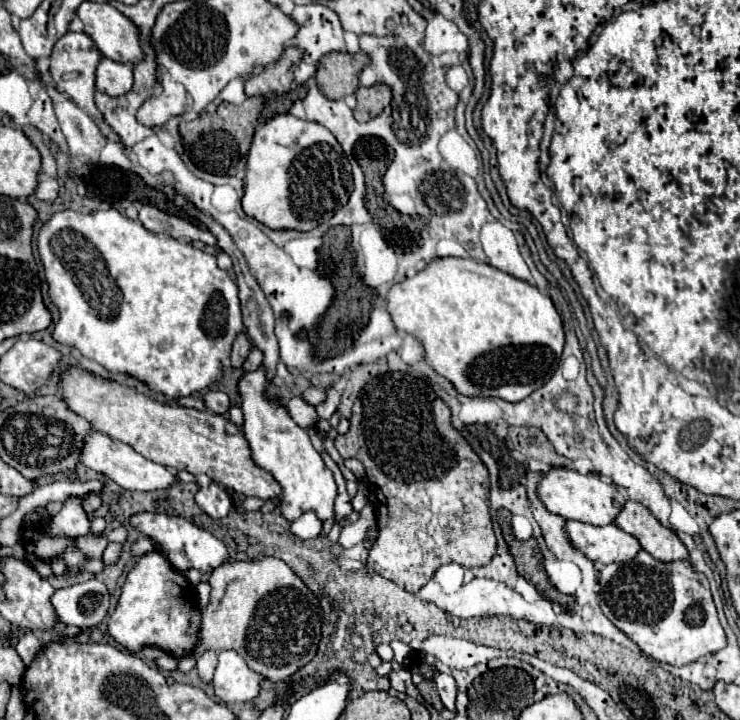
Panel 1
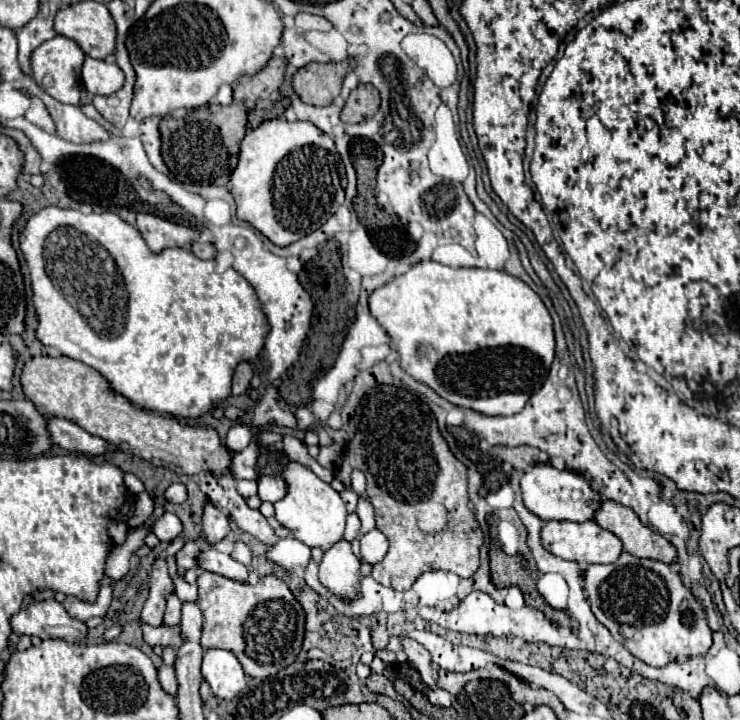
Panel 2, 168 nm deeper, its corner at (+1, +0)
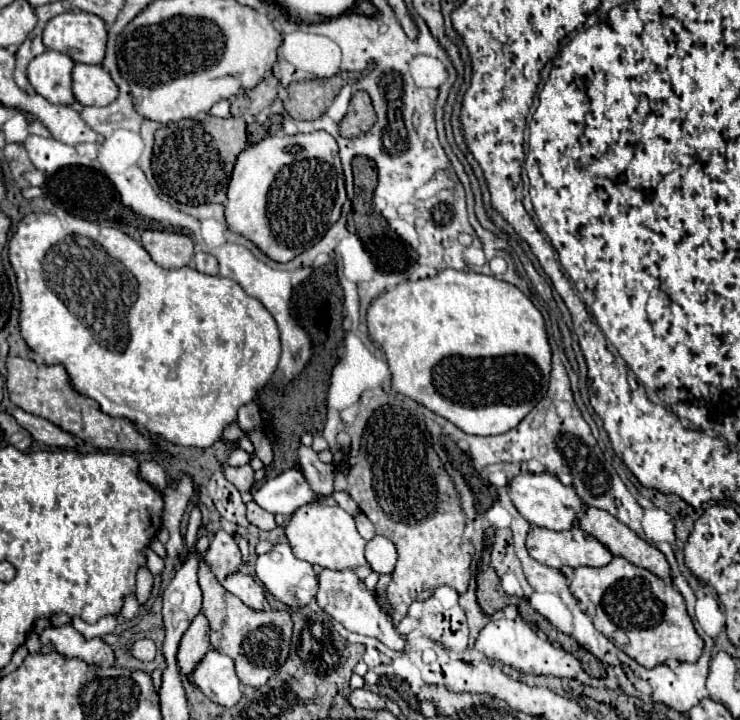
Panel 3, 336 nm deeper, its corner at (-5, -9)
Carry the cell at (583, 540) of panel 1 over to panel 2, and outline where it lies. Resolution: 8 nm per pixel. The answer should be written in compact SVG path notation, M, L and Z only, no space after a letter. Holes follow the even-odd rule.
M594 520L590 522L546 522L542 528L542 544L548 552L554 556L560 556L564 560L576 560L582 564L612 564L622 554L622 540L616 534L610 534L610 530L604 530Z

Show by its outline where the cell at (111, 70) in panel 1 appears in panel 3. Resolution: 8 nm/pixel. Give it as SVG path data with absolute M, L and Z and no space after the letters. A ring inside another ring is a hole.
M78 63L72 69L72 93L82 105L102 107L118 97L118 87L102 65Z

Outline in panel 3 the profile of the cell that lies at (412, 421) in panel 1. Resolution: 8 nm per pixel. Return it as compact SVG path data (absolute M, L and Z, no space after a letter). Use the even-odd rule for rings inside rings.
M384 405L370 417L358 457L350 467L340 467L334 479L334 489L348 493L374 523L376 533L388 537L396 547L398 563L382 597L394 609L390 617L394 627L422 591L448 585L462 595L470 581L474 547L462 537L460 499L426 437L424 423L400 407Z

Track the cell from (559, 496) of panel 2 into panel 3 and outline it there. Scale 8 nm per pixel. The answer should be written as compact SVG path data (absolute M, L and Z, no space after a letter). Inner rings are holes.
M524 473L524 475L516 475L510 483L510 501L514 503L514 507L518 509L518 513L532 525L538 527L546 527L546 529L554 529L554 531L564 531L570 529L576 519L580 519L584 515L584 503L580 501L580 497L576 495L574 487L566 487L560 483L558 477L548 475L548 473Z

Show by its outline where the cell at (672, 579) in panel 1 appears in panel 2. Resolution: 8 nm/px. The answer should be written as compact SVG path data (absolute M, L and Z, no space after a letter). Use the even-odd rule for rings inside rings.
M622 552L614 564L592 564L584 572L584 582L594 616L610 630L610 634L622 642L634 656L650 666L666 666L678 656L700 656L712 646L712 630L706 620L706 610L692 588L686 586L678 572L670 564L658 560L642 560L628 552Z

